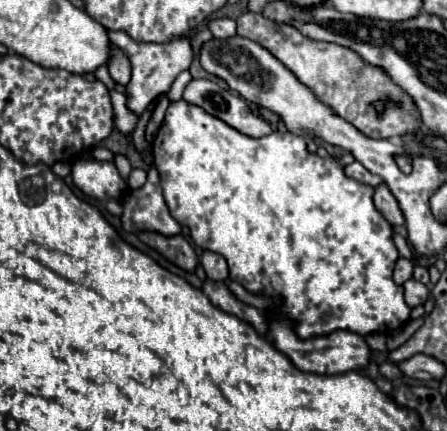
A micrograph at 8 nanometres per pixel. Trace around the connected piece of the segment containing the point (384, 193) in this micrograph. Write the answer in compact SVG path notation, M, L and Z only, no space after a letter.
M378 184L374 188L374 206L392 226L402 226L404 224L404 216L400 212L400 206L398 206L396 198L390 194L386 184Z

